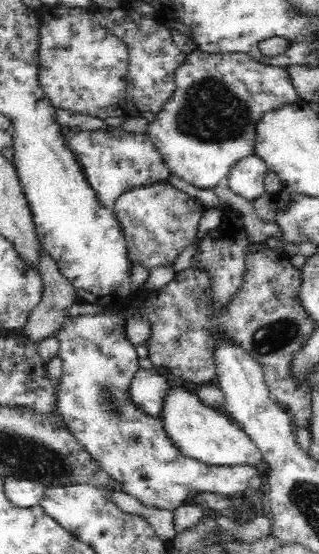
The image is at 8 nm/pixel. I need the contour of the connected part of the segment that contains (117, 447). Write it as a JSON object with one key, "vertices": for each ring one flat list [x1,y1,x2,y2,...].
{"vertices":[[108,308,101,314,69,316,56,332,59,340,58,356,63,360,62,375,56,387,55,410,53,413,62,420,63,427,84,447,90,458,127,494,135,497,141,504,159,510,174,511,183,505,195,492,213,492,231,495,247,490,248,482,253,476,260,476,257,468,239,464,232,469,206,465,200,460,192,459,179,450,167,435,163,420,143,411,130,396,131,380,135,372,141,369,137,348,125,338,125,322,122,309]]}

